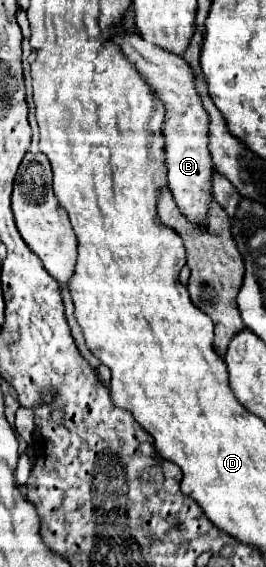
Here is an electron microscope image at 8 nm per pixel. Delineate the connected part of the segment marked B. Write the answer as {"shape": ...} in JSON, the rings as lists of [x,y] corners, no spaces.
{"shape":[[[118,29],[110,41],[120,45],[126,59],[136,67],[142,79],[158,95],[158,99],[162,99],[166,107],[162,137],[166,139],[164,155],[166,155],[166,169],[168,169],[168,187],[180,211],[190,221],[204,223],[208,201],[212,197],[210,175],[214,167],[212,167],[212,157],[208,153],[208,115],[202,107],[198,91],[194,91],[194,73],[190,65],[180,55],[172,55],[152,43],[146,43],[136,31]]]}

